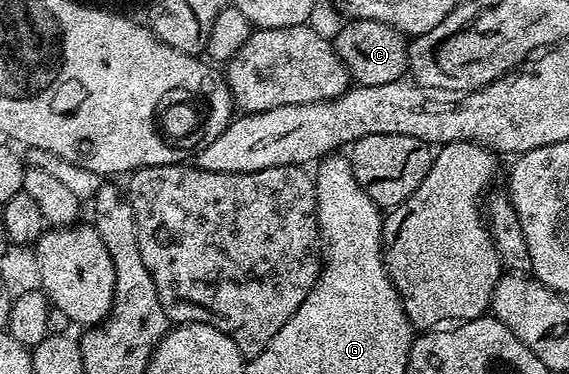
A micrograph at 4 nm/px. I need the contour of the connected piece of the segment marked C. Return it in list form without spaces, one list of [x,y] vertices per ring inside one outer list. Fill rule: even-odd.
[[[351,19],[343,24],[332,42],[340,61],[344,61],[346,72],[357,86],[388,85],[399,82],[407,74],[410,65],[407,36],[400,34],[395,27],[371,19]]]

